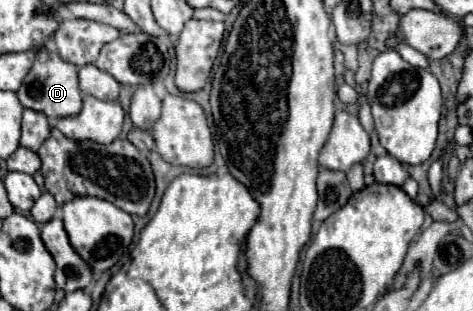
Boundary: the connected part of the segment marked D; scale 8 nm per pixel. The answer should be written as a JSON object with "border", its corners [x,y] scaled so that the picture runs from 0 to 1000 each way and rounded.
{"border":[[[85,158],[76,170],[72,209],[47,260],[38,286],[38,318],[51,344],[72,357],[93,357],[106,383],[165,370],[173,344],[173,305],[165,286],[165,215],[152,203],[135,203],[118,164]]]}

